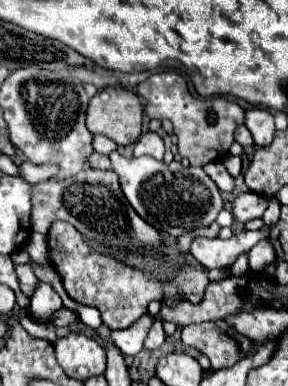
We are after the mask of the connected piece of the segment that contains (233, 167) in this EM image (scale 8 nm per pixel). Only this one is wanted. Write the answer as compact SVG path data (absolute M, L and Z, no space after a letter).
M230 155L230 157L224 157L224 161L222 161L222 163L226 165L228 173L230 173L234 179L240 175L240 171L242 171L242 159L240 159L240 157Z

